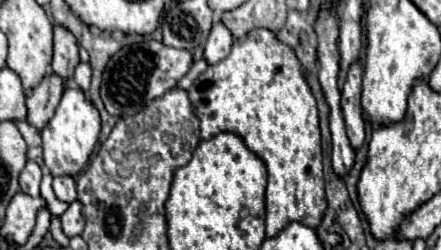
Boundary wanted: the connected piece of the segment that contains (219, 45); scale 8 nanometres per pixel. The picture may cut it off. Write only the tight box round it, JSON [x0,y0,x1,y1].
[202,23,234,65]

